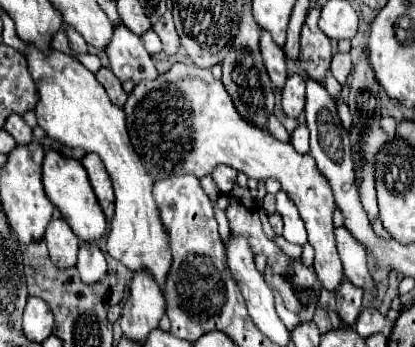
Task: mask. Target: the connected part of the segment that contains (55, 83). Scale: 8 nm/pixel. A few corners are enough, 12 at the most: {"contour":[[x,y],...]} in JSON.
{"contour":[[25,43],[39,127],[113,181],[109,255],[163,287],[169,241],[123,109],[71,55]]}

